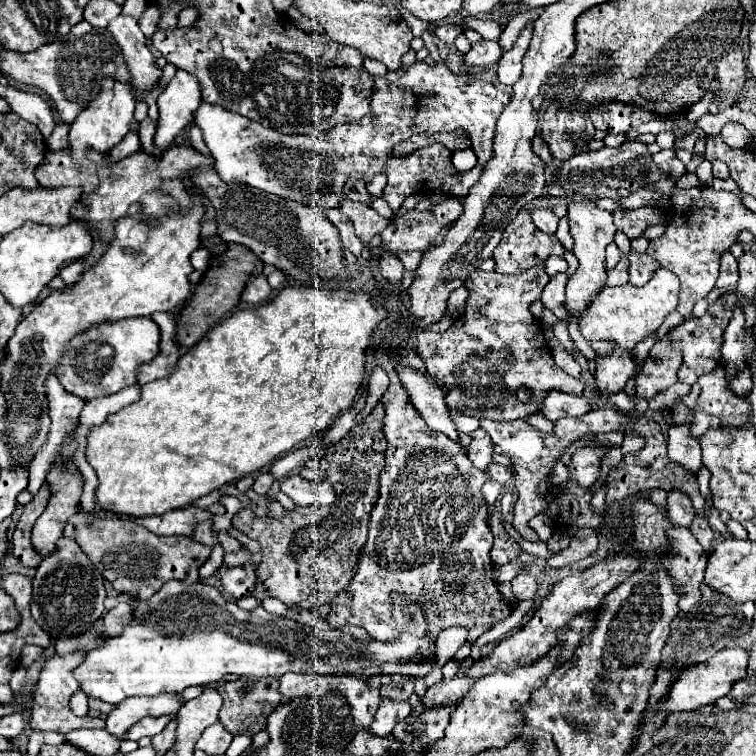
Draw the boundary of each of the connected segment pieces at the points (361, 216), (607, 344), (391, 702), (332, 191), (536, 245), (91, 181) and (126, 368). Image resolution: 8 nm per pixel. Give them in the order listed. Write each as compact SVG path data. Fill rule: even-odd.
M347 197L341 203L341 213L345 213L353 221L355 235L363 243L369 243L369 239L373 235L381 233L381 229L385 229L385 225L387 225L387 219L381 217L373 207L365 205L365 203L355 203L355 201L347 199Z
M603 339L603 341L593 341L591 347L593 347L601 357L607 357L607 355L613 353L613 349L617 347L617 343L611 341L611 339Z
M381 699L381 705L377 709L377 717L373 721L373 725L369 727L369 731L377 733L377 735L391 735L393 727L403 721L405 717L411 715L411 703L407 699L395 701L395 699Z
M415 63L411 67L401 65L397 71L389 71L383 77L373 77L373 95L371 95L371 113L365 115L359 121L343 123L333 127L325 137L305 137L305 135L283 135L277 133L269 127L263 127L259 121L253 121L249 117L229 113L221 105L211 105L207 101L201 101L201 105L193 113L193 125L197 125L203 131L203 137L207 141L207 147L214 158L213 167L219 173L221 167L221 179L227 184L243 184L249 187L257 187L265 193L275 193L287 199L293 199L297 203L305 203L311 207L317 207L325 211L327 207L339 207L341 203L341 191L347 181L347 177L361 179L365 183L371 181L371 177L379 171L387 173L389 181L383 191L383 199L389 203L393 211L399 211L401 203L413 195L419 193L419 185L425 187L425 191L441 191L441 193L451 193L455 195L465 195L469 193L471 185L477 183L481 177L481 171L485 169L485 161L491 159L491 145L495 137L495 123L497 117L501 115L501 109L509 103L511 95L497 89L485 79L471 79L463 75L455 75L447 69L447 65L437 63L437 65L427 65L427 63ZM457 127L469 131L471 135L471 145L477 153L477 167L473 167L469 173L457 173L451 165L451 151L445 149L441 144L433 144L428 147L417 149L415 153L407 157L391 157L391 149L395 143L409 139L409 135L417 135L423 131L431 133L441 133L441 131L455 131Z
M521 209L503 231L493 259L499 273L523 273L533 263L545 261L549 255L563 257L563 245L555 235L547 235L531 221L531 211Z
M62 150L47 153L35 177L41 187L81 187L83 193L91 193L99 186L98 165L89 158L78 163L70 158L69 150Z
M133 317L119 321L117 325L97 325L81 337L73 337L69 357L57 373L59 383L73 395L89 401L93 397L105 397L137 383L137 369L141 363L149 363L159 353L159 329L149 317Z

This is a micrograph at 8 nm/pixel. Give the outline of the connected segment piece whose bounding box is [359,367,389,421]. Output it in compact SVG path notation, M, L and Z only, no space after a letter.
M373 367L371 377L369 377L369 381L367 381L367 389L369 389L367 405L365 405L365 409L361 411L359 421L361 421L365 415L369 415L369 411L371 411L371 409L375 407L375 403L383 397L383 393L385 393L387 387L389 387L389 377L387 377L387 373L385 373L381 367Z

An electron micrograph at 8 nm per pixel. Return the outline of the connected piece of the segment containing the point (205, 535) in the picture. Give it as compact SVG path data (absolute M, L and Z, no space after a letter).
M209 523L197 525L197 529L195 529L195 541L197 541L197 543L203 543L203 545L209 547L209 549L213 549L215 545L221 545L221 543L217 541L217 535L209 529Z

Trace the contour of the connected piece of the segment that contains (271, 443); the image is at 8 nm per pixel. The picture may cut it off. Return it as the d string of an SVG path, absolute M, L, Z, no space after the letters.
M310 286L285 287L269 303L259 305L255 309L251 309L251 307L239 309L231 317L227 317L225 321L221 321L219 325L209 329L209 333L197 345L193 345L181 357L181 361L177 361L177 369L169 377L157 379L157 381L143 387L141 401L109 415L103 425L95 425L93 429L89 429L85 457L87 457L89 465L95 469L97 479L99 479L99 485L95 489L95 503L101 505L103 511L109 511L109 513L125 517L125 519L127 517L137 519L137 517L163 515L173 509L185 509L185 507L193 505L193 501L197 501L201 495L213 491L225 483L237 481L241 477L254 473L255 469L261 469L263 465L271 463L279 455L291 451L293 447L297 447L301 441L305 441L313 433L329 429L337 421L337 417L353 405L353 399L359 393L359 385L363 383L365 349L371 345L371 331L385 317L385 311L381 307L371 305L367 301L367 297L369 295L361 293L361 291L357 291L357 293L349 293L349 291L321 293Z

